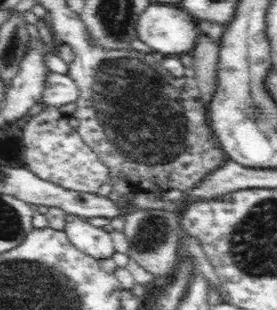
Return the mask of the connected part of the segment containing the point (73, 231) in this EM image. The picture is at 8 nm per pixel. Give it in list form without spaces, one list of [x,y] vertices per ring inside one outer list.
[[[67,214],[64,231],[75,248],[96,259],[110,257],[115,252],[110,233],[93,226],[85,217]]]

